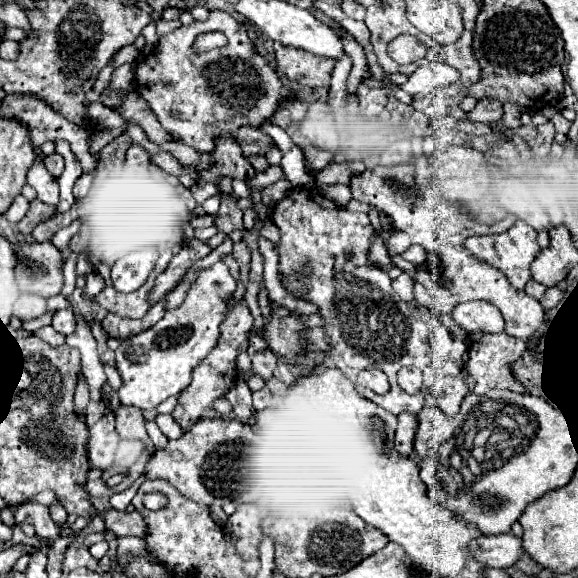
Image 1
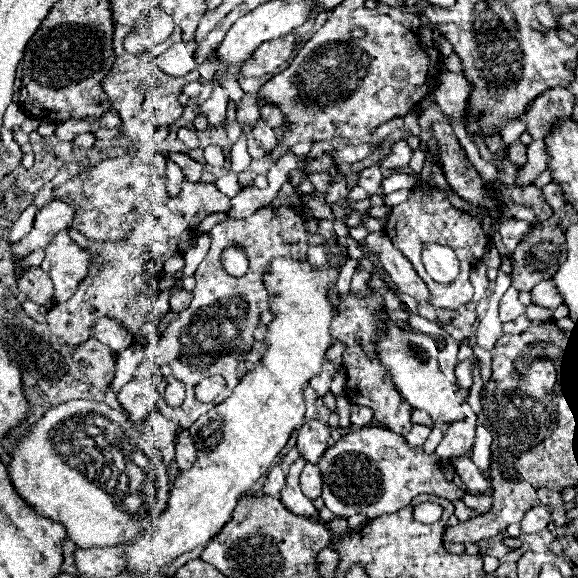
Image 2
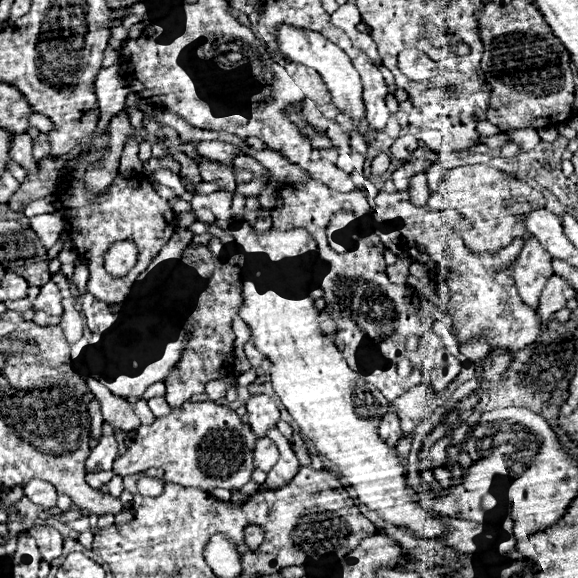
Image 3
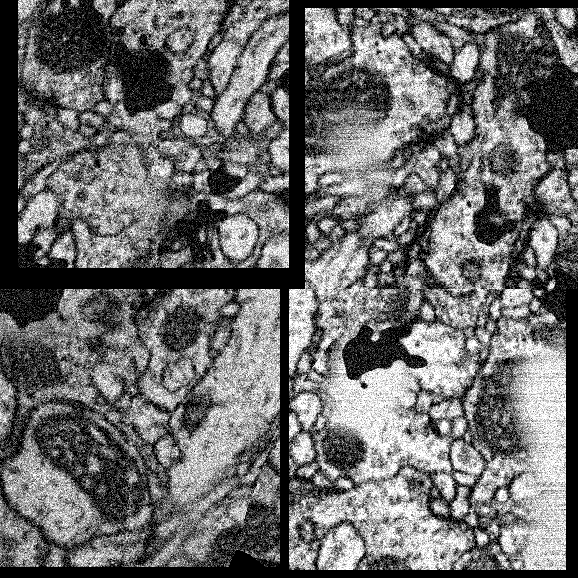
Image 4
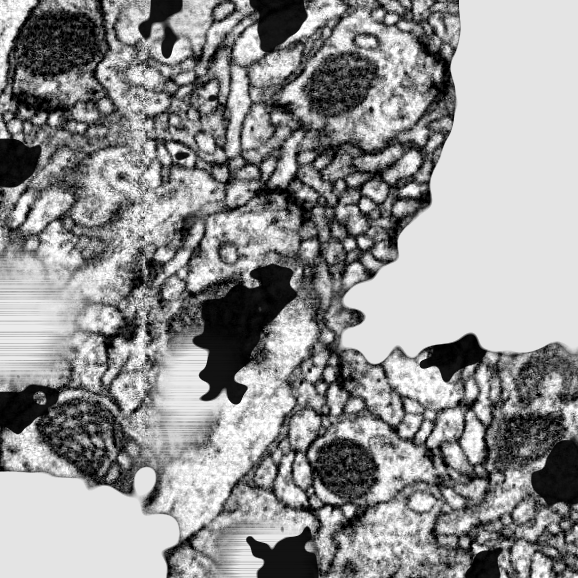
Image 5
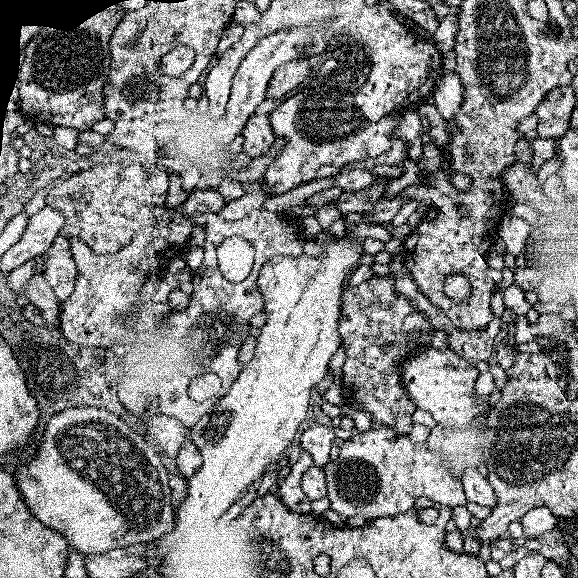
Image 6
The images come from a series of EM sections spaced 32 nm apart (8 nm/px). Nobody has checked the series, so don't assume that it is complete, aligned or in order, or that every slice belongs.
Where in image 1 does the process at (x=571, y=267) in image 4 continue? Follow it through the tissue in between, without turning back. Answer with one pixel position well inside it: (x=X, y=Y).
(x=37, y=266)

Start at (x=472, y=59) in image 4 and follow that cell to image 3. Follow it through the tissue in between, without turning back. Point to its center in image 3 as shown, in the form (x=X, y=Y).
(x=118, y=35)

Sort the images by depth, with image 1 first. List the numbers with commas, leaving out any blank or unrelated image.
1, 5, 2, 3, 6, 4

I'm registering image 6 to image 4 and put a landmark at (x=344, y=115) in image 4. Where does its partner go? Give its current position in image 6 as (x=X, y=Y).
(x=343, y=107)

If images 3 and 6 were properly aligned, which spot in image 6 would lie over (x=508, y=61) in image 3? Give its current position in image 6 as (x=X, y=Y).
(x=85, y=57)

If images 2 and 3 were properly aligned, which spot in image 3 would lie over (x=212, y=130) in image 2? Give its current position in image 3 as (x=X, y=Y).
(x=381, y=136)

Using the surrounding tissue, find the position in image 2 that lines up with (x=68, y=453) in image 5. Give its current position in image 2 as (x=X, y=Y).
(x=76, y=463)

